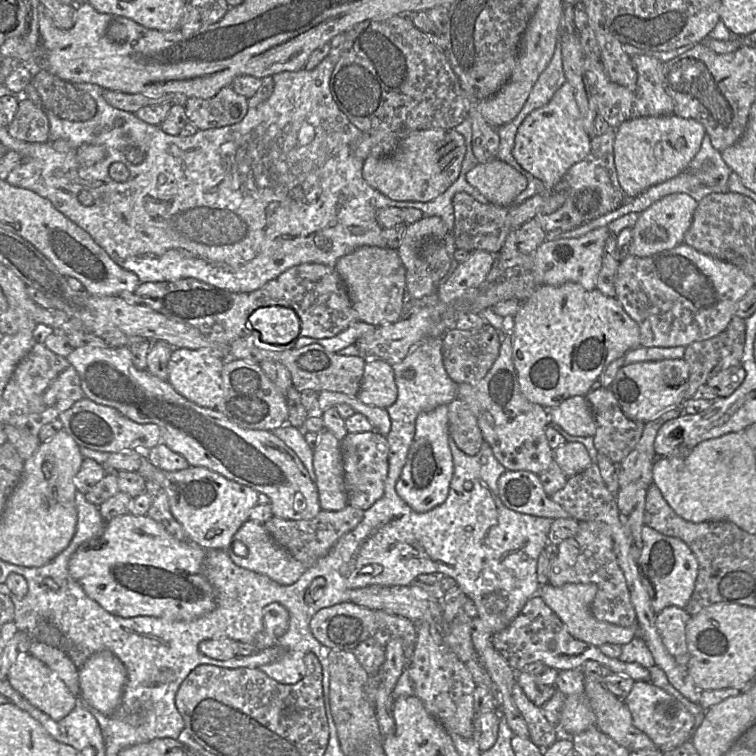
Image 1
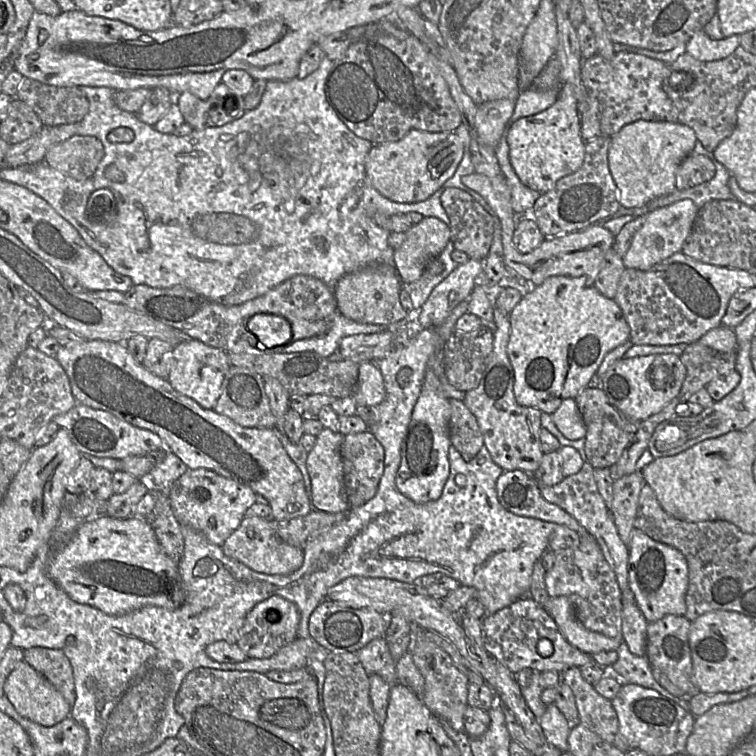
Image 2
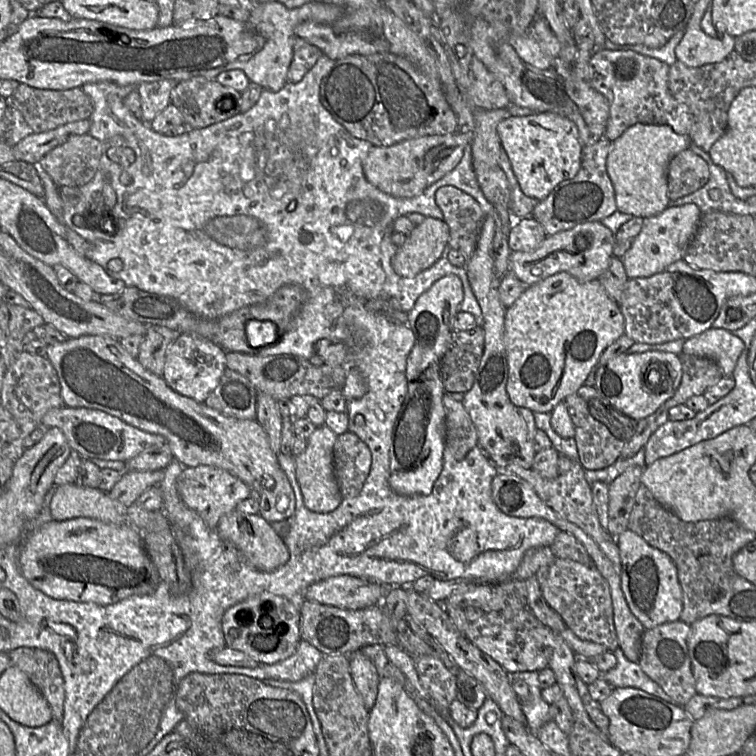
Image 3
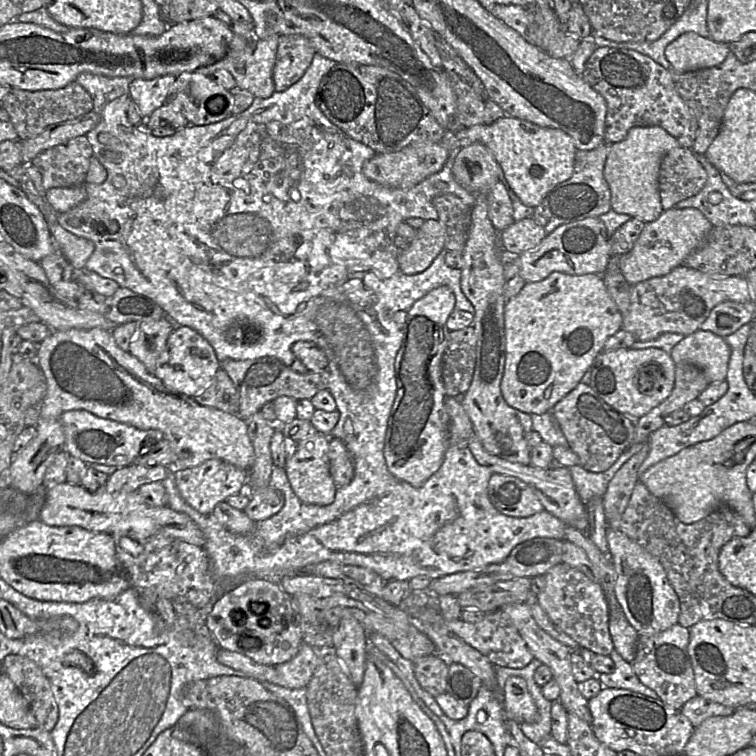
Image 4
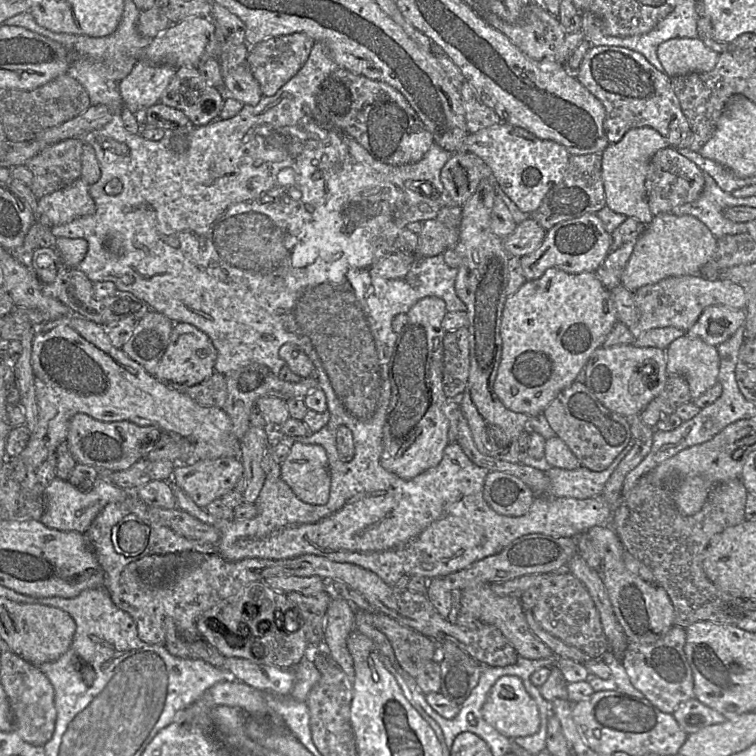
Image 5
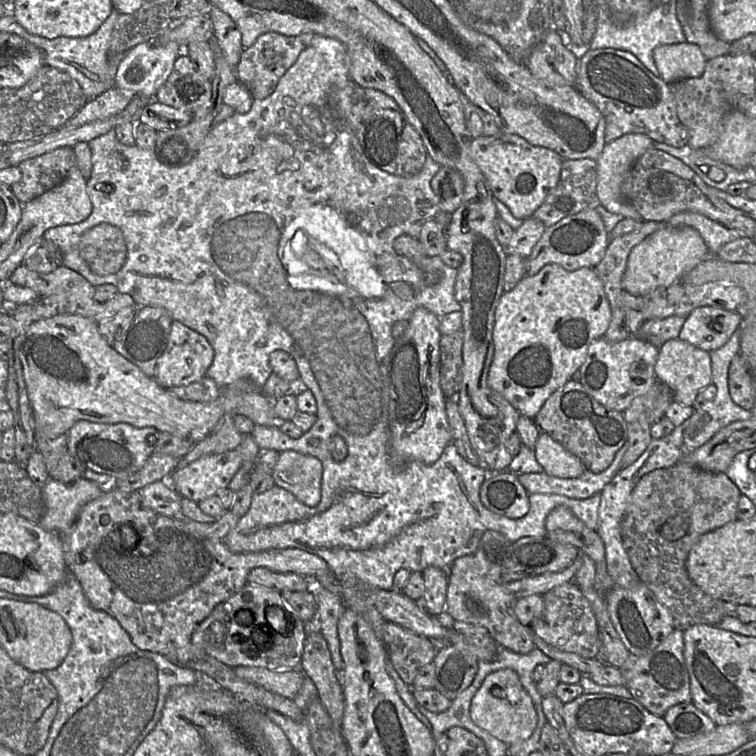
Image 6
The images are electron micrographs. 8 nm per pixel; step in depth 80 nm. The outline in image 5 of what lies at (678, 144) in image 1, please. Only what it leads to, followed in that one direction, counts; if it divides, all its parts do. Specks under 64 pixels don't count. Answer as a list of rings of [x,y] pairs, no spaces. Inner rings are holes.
[[[649,127],[630,129],[619,142],[609,143],[601,153],[601,177],[606,206],[627,218],[635,218],[645,225],[650,224],[654,216],[646,199],[645,179],[653,155],[658,150],[669,146],[667,140],[659,132]]]

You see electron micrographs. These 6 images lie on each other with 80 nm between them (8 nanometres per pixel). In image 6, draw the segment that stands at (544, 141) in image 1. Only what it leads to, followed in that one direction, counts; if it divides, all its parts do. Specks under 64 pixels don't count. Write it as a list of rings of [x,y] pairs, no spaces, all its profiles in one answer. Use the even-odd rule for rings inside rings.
[[[499,132],[471,140],[469,155],[482,171],[493,197],[510,210],[517,219],[532,217],[548,193],[559,181],[564,159],[548,148],[534,146],[516,134]]]

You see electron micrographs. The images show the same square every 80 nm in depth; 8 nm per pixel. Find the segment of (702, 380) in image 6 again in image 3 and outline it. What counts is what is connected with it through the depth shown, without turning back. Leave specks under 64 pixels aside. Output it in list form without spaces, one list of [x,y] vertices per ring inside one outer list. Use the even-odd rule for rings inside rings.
[[[709,328],[685,340],[682,354],[707,357],[714,360],[723,376],[732,376],[737,359],[744,348],[743,341],[722,328]]]

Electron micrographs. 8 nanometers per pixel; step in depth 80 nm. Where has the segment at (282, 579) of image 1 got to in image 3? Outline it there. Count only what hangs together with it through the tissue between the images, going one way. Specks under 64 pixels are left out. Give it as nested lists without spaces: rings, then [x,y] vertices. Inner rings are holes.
[[[235,509],[220,518],[216,530],[223,541],[234,546],[251,566],[260,571],[276,570],[290,559],[283,538],[260,514],[246,514]]]

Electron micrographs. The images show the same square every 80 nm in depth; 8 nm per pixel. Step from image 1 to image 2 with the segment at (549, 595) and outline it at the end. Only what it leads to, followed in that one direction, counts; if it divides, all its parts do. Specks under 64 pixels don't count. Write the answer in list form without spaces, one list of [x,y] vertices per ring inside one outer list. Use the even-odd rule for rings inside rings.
[[[568,596],[548,597],[546,611],[556,622],[559,631],[573,646],[588,654],[617,650],[621,640],[588,630],[577,618],[575,605]]]

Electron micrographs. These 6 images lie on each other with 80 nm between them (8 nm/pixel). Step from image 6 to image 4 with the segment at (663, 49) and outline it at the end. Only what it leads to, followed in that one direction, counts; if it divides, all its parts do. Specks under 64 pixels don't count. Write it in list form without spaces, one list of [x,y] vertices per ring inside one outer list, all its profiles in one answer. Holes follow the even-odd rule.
[[[686,32],[667,45],[665,57],[673,71],[685,73],[718,66],[729,52],[729,43]]]

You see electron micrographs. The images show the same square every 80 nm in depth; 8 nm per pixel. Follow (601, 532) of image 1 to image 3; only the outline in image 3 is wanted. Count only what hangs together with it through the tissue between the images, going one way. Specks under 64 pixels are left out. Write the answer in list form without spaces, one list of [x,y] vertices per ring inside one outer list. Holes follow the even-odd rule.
[[[555,558],[549,567],[542,594],[548,605],[561,616],[566,627],[571,629],[580,639],[602,644],[607,648],[607,651],[611,652],[619,647],[614,626],[610,586],[594,564],[587,566],[571,559]]]

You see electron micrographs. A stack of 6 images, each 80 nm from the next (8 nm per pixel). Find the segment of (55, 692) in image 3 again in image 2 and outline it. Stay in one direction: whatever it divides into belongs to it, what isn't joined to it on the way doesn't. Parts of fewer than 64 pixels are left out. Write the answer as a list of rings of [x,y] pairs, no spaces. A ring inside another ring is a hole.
[[[31,647],[23,650],[23,660],[43,675],[72,706],[75,685],[71,664],[58,649]]]

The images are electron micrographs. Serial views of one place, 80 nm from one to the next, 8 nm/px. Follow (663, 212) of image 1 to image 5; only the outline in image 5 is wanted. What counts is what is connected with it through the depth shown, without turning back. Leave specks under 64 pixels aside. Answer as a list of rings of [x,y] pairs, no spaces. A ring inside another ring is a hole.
[[[671,213],[656,215],[638,238],[621,275],[621,284],[635,292],[665,278],[699,275],[702,266],[713,256],[716,246],[715,236],[694,216],[676,216]]]

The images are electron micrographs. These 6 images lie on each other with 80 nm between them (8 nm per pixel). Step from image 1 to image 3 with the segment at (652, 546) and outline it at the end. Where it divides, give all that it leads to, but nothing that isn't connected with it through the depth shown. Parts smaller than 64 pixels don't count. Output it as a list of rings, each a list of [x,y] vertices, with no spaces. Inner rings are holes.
[[[631,530],[624,531],[615,540],[622,564],[621,589],[631,612],[646,630],[679,620],[683,610],[683,593],[672,559]]]

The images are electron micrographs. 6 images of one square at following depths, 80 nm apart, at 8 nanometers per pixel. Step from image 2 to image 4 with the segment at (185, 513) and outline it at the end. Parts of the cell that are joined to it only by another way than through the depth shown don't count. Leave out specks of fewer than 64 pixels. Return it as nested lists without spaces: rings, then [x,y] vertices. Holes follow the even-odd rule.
[[[218,459],[175,472],[176,485],[184,500],[198,512],[211,515],[215,506],[232,495],[242,493],[248,485],[248,471]]]

